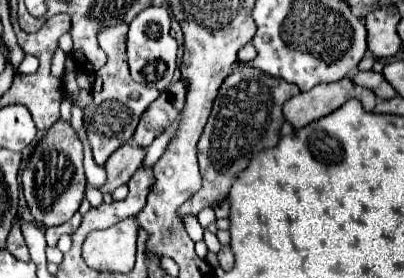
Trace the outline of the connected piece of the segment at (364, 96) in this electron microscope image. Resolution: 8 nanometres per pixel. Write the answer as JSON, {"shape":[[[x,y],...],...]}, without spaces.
{"shape":[[[347,78],[331,84],[317,84],[315,88],[293,96],[283,106],[283,116],[293,126],[293,130],[301,130],[303,126],[335,112],[351,98],[357,98],[363,110],[373,112],[377,100],[375,94],[371,90],[351,84],[351,78]]]}

